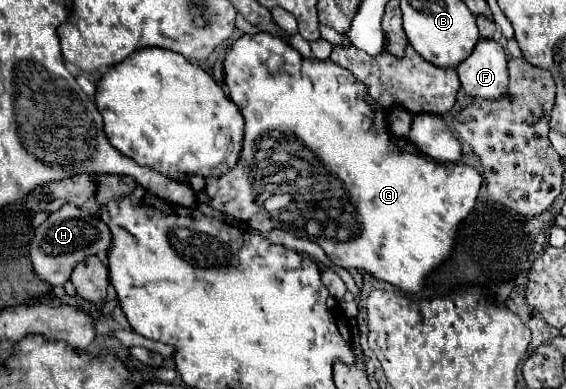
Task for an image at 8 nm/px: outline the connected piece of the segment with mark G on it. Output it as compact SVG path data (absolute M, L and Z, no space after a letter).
M259 32L253 36L243 34L231 46L227 60L225 60L225 84L231 90L231 94L229 94L231 100L235 100L235 104L239 106L239 110L245 118L245 140L243 140L241 158L233 170L229 170L227 174L223 174L219 178L207 178L205 192L211 198L209 204L215 210L221 210L223 214L233 216L235 220L247 222L251 228L257 228L261 232L281 228L297 238L307 238L311 242L317 242L335 266L343 266L349 270L351 268L365 270L371 276L393 284L401 292L421 292L425 288L427 276L433 274L447 260L451 260L459 224L475 208L477 196L479 196L479 190L483 184L483 176L479 174L477 168L471 168L465 164L439 164L439 162L431 160L429 156L415 156L415 154L409 154L409 152L397 148L391 142L391 132L389 132L385 120L377 120L377 112L375 112L375 106L371 104L371 96L367 96L367 88L363 88L363 84L359 84L359 80L355 80L355 76L351 76L351 72L331 64L331 60L305 60L285 40L271 36L271 34L265 34L265 32Z

